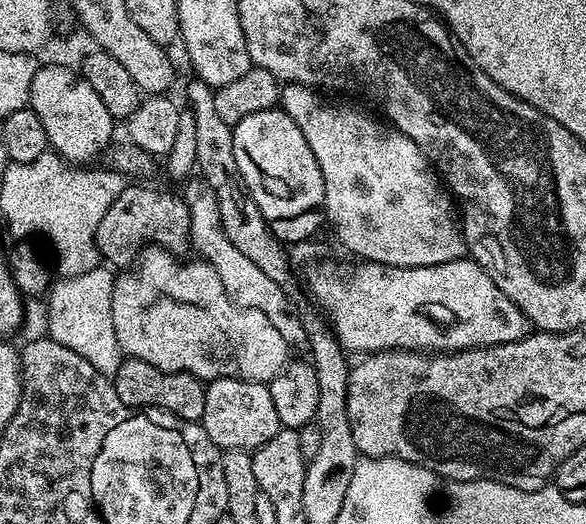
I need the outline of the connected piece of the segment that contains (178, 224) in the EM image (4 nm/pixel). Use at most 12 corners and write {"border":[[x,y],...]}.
{"border":[[133,182],[97,230],[125,270],[150,246],[190,247],[184,195]]}

